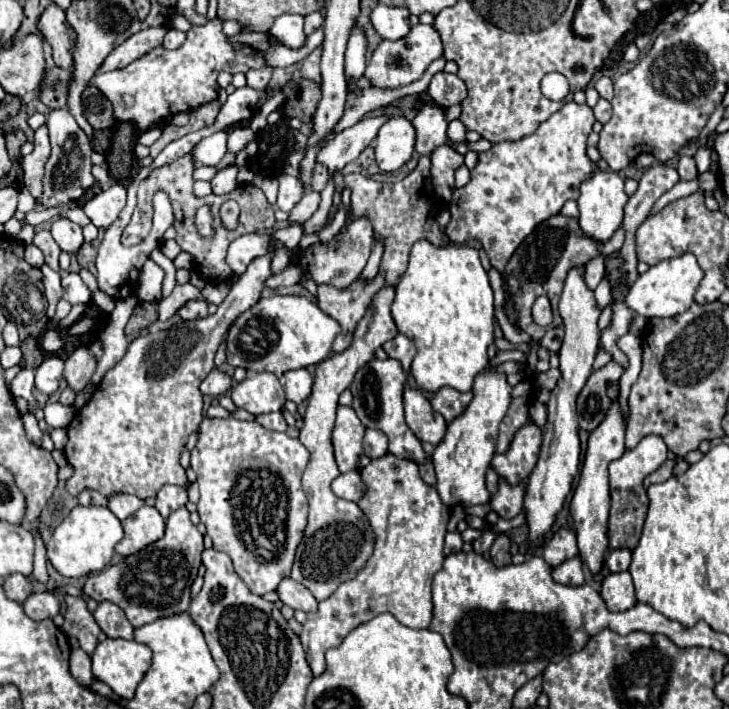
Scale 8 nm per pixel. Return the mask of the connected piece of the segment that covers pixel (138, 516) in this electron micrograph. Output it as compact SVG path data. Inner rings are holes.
M140 507L134 515L122 521L124 539L116 545L116 553L132 555L164 535L164 519L154 507Z

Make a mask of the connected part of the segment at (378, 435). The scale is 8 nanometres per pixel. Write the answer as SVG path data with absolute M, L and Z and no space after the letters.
M366 429L364 455L368 455L370 459L378 459L378 457L386 455L386 447L388 447L388 437L382 431Z

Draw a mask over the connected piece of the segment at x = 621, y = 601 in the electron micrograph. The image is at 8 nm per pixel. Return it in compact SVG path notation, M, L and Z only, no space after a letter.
M628 571L606 575L600 595L610 611L626 611L636 605L636 589Z

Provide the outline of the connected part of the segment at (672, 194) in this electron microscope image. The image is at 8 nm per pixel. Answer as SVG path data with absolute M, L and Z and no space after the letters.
M694 179L694 181L678 181L670 191L666 191L666 193L654 203L650 215L662 211L668 203L672 203L672 201L676 201L676 199L682 199L682 197L688 197L688 195L692 195L692 193L696 193L696 191L698 191L698 181L696 181L696 179Z

